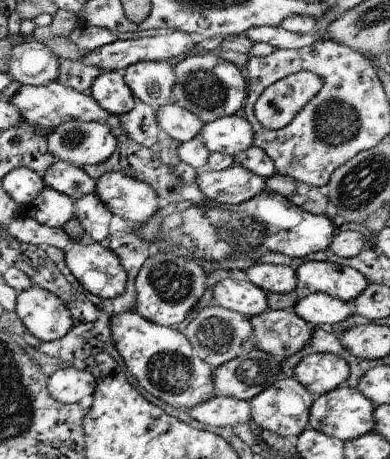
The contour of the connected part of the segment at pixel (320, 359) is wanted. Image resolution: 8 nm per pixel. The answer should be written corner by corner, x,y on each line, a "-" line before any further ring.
309,353
294,368
294,377
316,396
341,387
349,373
347,361
333,353

